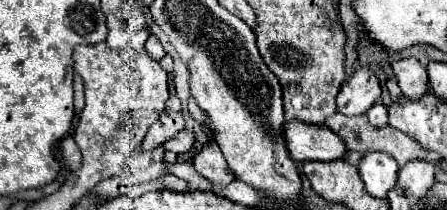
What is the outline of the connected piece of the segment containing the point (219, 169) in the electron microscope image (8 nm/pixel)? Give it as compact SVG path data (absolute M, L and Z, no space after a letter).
M211 135L207 147L203 147L197 155L195 155L195 169L209 179L211 183L221 183L227 185L235 179L235 173L229 169L219 145L217 145L217 137Z

